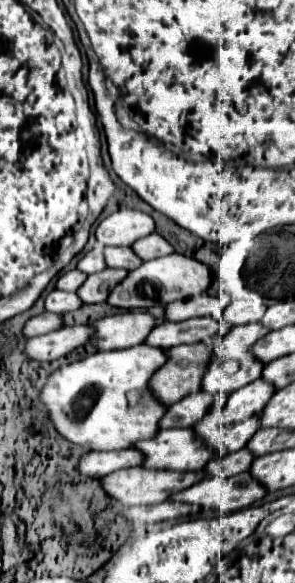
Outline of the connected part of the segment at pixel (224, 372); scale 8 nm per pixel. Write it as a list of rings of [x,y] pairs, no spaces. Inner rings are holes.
[[[248,323],[248,325],[230,327],[230,331],[224,337],[206,339],[206,343],[212,347],[212,361],[202,377],[200,391],[204,391],[204,393],[230,393],[230,391],[236,391],[252,381],[256,381],[260,377],[264,365],[250,355],[250,347],[266,333],[268,333],[268,329],[264,325]]]

